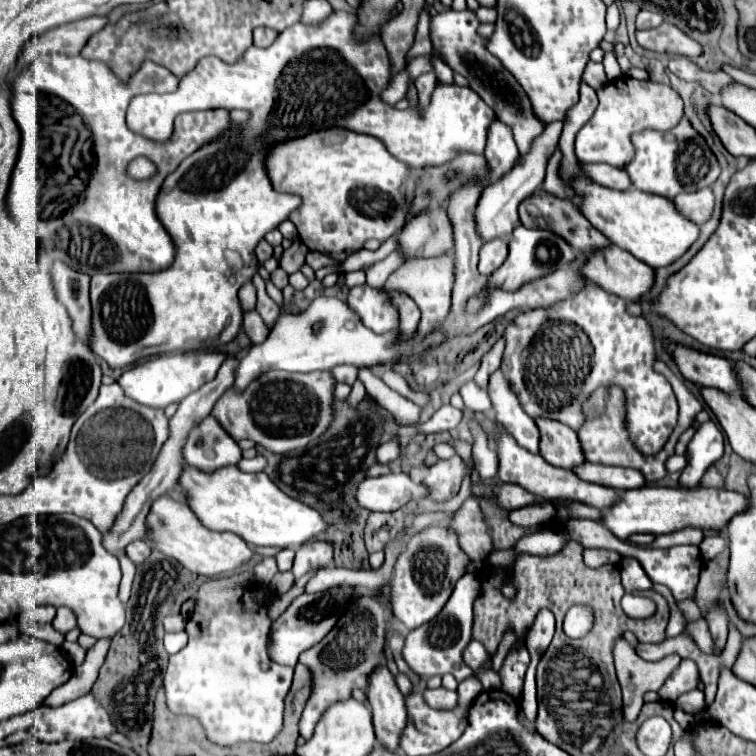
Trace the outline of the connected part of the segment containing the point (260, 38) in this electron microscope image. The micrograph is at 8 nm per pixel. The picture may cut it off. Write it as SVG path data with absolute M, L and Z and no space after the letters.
M256 28L254 30L254 44L258 48L268 48L274 40L276 40L276 32L272 32L270 28Z

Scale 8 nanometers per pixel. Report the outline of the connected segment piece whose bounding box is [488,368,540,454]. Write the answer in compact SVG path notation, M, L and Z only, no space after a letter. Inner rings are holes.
M500 368L490 376L488 396L492 400L492 408L496 410L496 424L504 426L504 430L514 440L518 440L518 444L522 448L526 448L532 454L538 454L540 432L538 432L534 420L522 410L518 396L510 388L510 384L504 378Z

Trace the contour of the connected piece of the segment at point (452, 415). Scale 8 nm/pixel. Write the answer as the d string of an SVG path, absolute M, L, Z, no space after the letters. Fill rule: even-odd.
M442 406L426 424L422 424L422 432L450 432L452 428L456 428L462 420L462 412L448 406Z

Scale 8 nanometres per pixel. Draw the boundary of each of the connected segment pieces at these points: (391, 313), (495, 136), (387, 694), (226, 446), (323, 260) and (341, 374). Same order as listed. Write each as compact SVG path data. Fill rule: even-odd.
M354 286L348 296L350 308L358 312L358 316L372 328L374 332L388 332L398 328L396 308L388 302L388 292L368 286Z
M494 120L488 128L488 140L484 150L484 156L492 168L490 182L496 182L496 178L508 172L508 168L516 162L518 154L520 152L516 148L516 142L512 140L512 130L508 130L508 126L504 126L500 120Z
M378 666L370 674L366 700L374 716L376 740L384 748L396 752L400 732L404 730L404 724L406 724L406 704L404 704L402 692L394 682L394 676L386 666Z
M206 416L188 432L182 456L188 464L198 466L204 472L212 472L222 466L238 464L242 450L220 422L214 420L214 416Z
M308 252L306 264L308 264L312 270L318 270L318 268L322 268L322 266L332 264L332 266L338 268L338 272L342 272L342 266L340 266L336 260L332 260L332 258L328 258L326 254L322 254L322 252Z
M342 366L342 368L332 368L334 376L338 382L346 382L346 384L354 384L354 380L358 378L358 370L352 366Z

